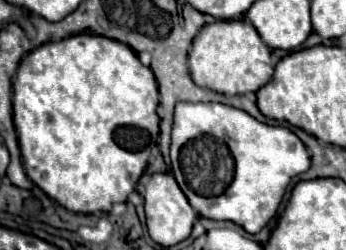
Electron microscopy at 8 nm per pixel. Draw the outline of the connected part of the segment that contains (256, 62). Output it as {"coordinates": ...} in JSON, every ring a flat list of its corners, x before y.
{"coordinates":[[247,18,219,20,213,24,205,24,195,36,189,52,189,72,197,86,209,88,219,94,235,96,257,92,271,80,271,50,263,44,255,26,251,26]]}

